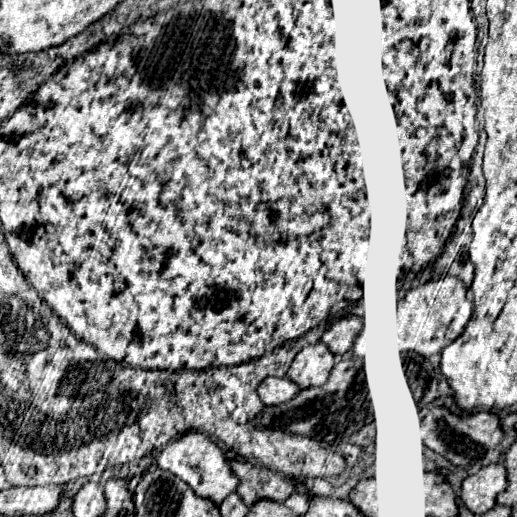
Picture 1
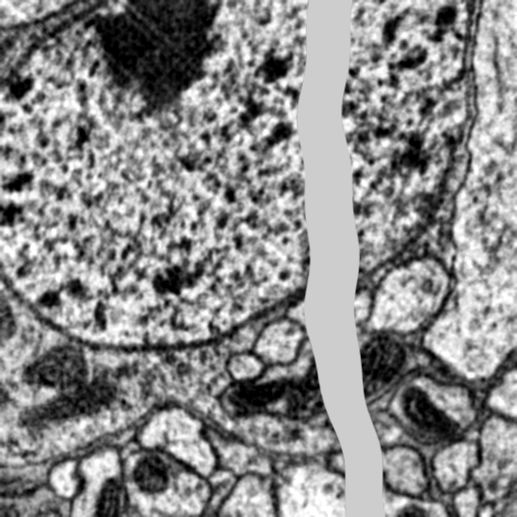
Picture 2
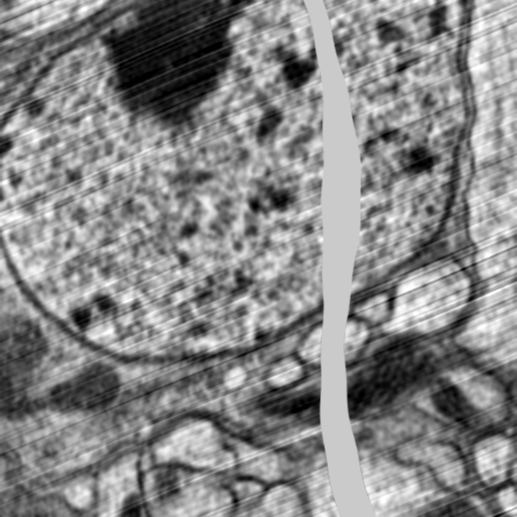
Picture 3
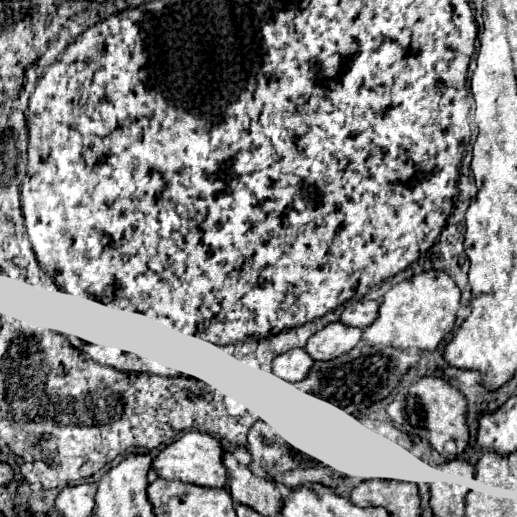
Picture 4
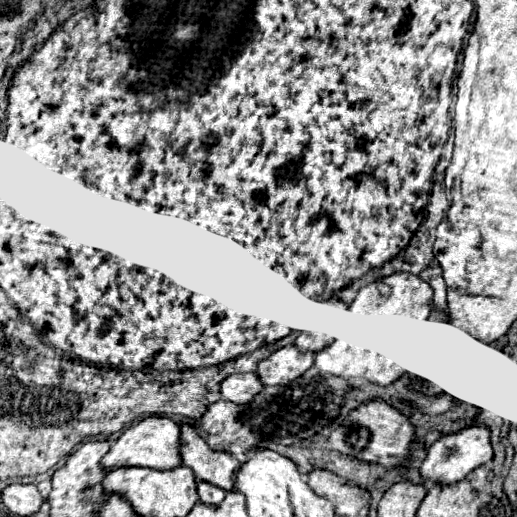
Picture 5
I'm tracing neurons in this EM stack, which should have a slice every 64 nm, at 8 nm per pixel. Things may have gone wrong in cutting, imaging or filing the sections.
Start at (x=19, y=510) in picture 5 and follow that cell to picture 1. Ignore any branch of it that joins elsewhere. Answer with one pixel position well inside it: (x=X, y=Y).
(x=89, y=505)

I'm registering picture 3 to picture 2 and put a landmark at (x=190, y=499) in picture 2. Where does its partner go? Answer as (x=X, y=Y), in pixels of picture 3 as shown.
(x=211, y=511)

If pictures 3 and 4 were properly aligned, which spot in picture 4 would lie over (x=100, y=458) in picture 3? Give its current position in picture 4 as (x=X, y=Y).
(x=104, y=471)

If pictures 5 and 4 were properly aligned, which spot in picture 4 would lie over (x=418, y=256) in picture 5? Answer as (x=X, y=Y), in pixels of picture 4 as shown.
(x=449, y=252)

